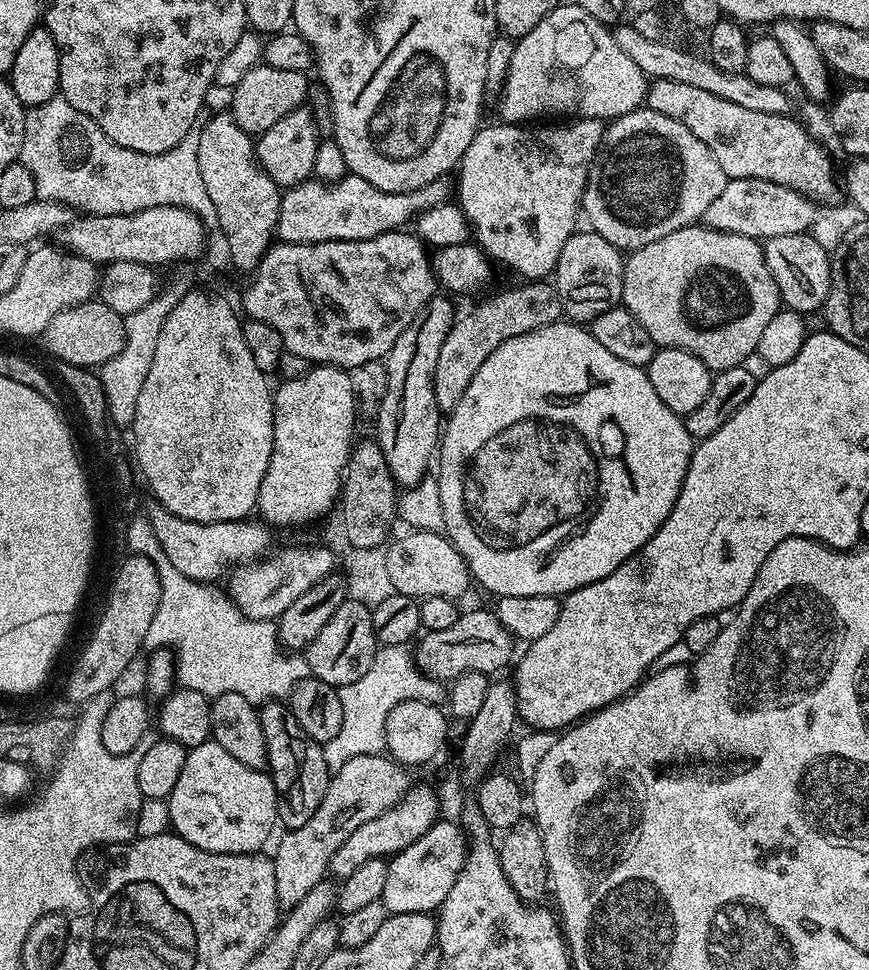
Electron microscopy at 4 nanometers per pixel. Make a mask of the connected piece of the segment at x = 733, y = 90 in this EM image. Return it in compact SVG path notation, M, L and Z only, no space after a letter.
M621 22L611 29L614 42L622 46L622 54L630 54L634 66L642 70L644 75L652 80L673 80L675 84L695 86L697 90L706 90L706 94L718 94L726 102L735 102L742 110L755 110L763 116L789 115L790 100L785 89L772 86L758 86L754 78L750 78L743 71L740 73L728 73L719 69L709 60L707 55L695 56L676 44L668 44L667 39L655 40L646 38L634 30L630 22Z

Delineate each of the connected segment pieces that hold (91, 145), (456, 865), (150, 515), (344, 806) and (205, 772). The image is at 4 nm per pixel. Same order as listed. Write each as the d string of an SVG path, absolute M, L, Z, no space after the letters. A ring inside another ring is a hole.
M57 95L50 102L27 109L24 113L24 141L20 151L19 163L30 170L36 183L39 199L62 202L73 210L94 216L113 216L114 214L134 214L154 206L178 206L189 208L195 216L205 222L216 219L216 207L202 186L202 174L198 174L198 142L195 135L188 135L178 146L164 152L161 156L138 154L118 146L86 114L74 110L70 102Z
M445 818L437 819L436 825L418 842L410 842L406 850L397 852L387 861L386 890L383 894L384 904L389 913L410 914L411 912L435 913L440 903L450 894L450 886L458 878L468 856L468 846L463 828L459 823L452 824Z
M152 506L152 509L147 510L146 517L158 536L160 547L167 558L170 558L171 565L179 573L186 574L188 578L197 580L200 584L215 585L223 581L230 570L261 559L273 547L272 536L268 533L271 532L269 525L256 518L199 524L186 518L178 518L159 506Z
M359 756L350 758L342 770L331 773L328 789L318 802L318 810L310 814L310 819L302 826L287 829L284 837L276 844L276 856L271 857L274 866L274 886L278 889L281 909L298 906L314 886L318 886L329 875L334 854L338 846L358 830L358 826L378 818L390 810L404 796L410 787L409 769L396 763L391 756Z
M208 739L197 748L188 749L186 766L182 766L182 775L167 798L171 831L186 842L198 846L207 852L218 854L246 854L260 852L267 842L272 827L278 824L278 797L276 784L267 771L250 766L242 766L238 758L222 750L213 739Z

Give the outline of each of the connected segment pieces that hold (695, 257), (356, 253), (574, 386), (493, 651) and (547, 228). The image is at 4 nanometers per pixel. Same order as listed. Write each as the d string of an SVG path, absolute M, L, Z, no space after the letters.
M707 226L674 230L674 234L666 234L666 238L658 238L658 242L650 242L650 246L642 246L631 253L624 262L622 304L623 307L630 310L630 314L634 314L634 318L638 318L638 322L642 322L643 328L649 332L650 338L654 338L656 345L662 348L686 350L690 354L694 354L694 358L702 358L702 362L714 374L722 370L741 367L748 362L748 359L753 359L758 346L758 338L762 338L762 334L766 331L766 325L770 323L770 318L774 318L774 314L781 311L782 308L780 291L766 266L761 241L733 232L719 232Z
M408 230L378 234L365 240L331 240L317 244L276 242L249 280L252 281L240 296L247 319L274 326L274 330L282 334L285 352L298 354L298 358L307 360L309 365L345 370L375 360L383 361L394 342L398 342L398 334L414 322L414 314L438 292L429 249L419 236Z
M557 322L550 326L535 328L530 330L530 334L518 334L518 338L510 338L506 342L502 342L502 346L498 346L498 350L494 350L494 354L490 354L490 358L486 358L486 362L482 362L482 366L478 366L478 374L474 374L474 378L470 378L470 386L466 386L460 401L452 407L451 412L447 413L446 423L443 425L442 435L438 441L438 464L440 460L438 479L440 481L440 497L442 498L442 514L444 515L444 532L455 548L460 551L464 561L468 563L471 579L475 583L477 580L486 591L493 592L493 597L537 596L538 594L546 594L547 596L555 596L557 598L563 597L565 594L578 590L582 586L593 584L602 578L606 578L606 574L614 574L614 570L618 570L618 566L622 566L622 562L626 562L633 556L662 526L662 522L666 522L666 518L682 490L682 482L686 478L688 463L692 460L693 447L692 435L686 430L683 419L676 416L674 410L670 410L670 406L666 406L666 402L662 402L662 398L658 398L658 393L654 390L654 386L650 386L650 378L645 369L638 366L630 366L630 362L622 362L622 358L617 358L615 354L610 354L610 350L606 350L606 346L602 346L602 342L598 342L598 338L594 338L591 331L579 323Z
M465 611L458 622L454 622L454 626L449 626L447 630L424 632L415 645L414 655L423 676L429 676L431 680L451 682L464 672L496 674L492 672L506 667L508 659L509 664L513 659L512 644L514 645L514 638L508 633L506 626L498 622L495 611Z
M579 118L557 123L557 128L495 123L489 128L481 127L470 146L466 146L466 154L462 154L458 165L460 177L454 180L454 196L474 233L475 243L484 253L493 261L504 260L505 266L513 268L525 281L540 282L547 272L555 273L562 246L577 231L576 215L579 217L582 212L588 167L604 140L606 124L603 120Z

